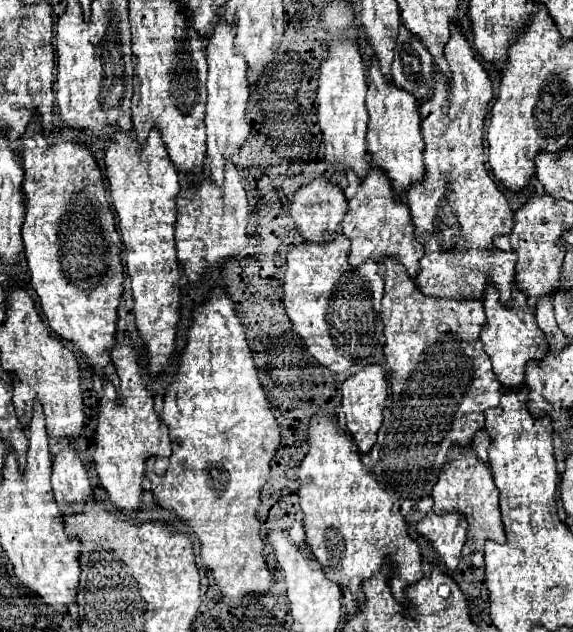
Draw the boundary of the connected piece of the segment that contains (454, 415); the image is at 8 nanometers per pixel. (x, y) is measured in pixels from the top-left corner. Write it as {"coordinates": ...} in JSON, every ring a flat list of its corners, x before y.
{"coordinates":[[384,258,384,280,386,280,386,292,382,298,382,322,384,322,384,336,386,336,386,344,384,344,384,354,386,354,386,364,388,364,388,374,390,374,390,402,384,408,384,422,378,430,378,448,380,448,380,458,378,458,378,472,380,476,388,482,388,486,398,492,398,496,426,496,432,492,432,484,436,482,436,476,442,468,442,464,446,464,446,450,452,444,460,444,466,446,472,442,474,434,484,426,484,410,494,408,500,402,500,382,492,370,490,358,482,348,482,340,480,340,480,326,484,324,486,316,484,316,484,306,480,298,434,298,434,296,426,296,416,282,408,276,406,268,396,260,396,258]]}

